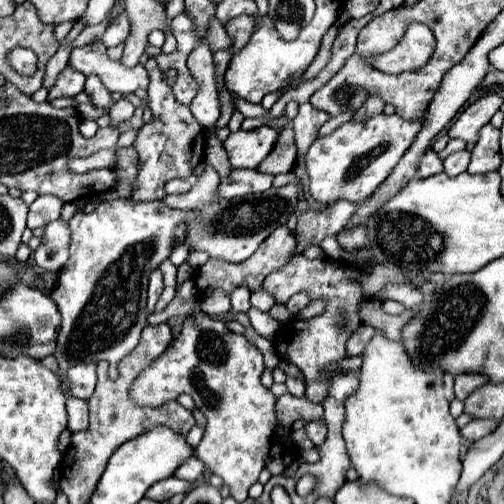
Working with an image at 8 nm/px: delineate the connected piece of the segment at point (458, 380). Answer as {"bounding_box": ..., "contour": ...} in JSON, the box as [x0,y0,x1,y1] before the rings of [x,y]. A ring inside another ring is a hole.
{"bounding_box":[455,372,489,400],"contour":[[[467,372],[467,374],[457,374],[457,376],[455,376],[455,396],[457,396],[459,400],[465,400],[475,388],[483,386],[487,380],[489,380],[489,378],[487,378],[485,374],[471,374],[471,372]]]}

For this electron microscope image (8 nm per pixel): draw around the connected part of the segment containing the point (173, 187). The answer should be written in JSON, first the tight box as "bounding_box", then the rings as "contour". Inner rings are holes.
{"bounding_box":[165,178,191,194],"contour":[[[173,178],[165,184],[165,190],[167,194],[175,194],[175,192],[187,192],[191,188],[191,180],[185,180],[185,178]]]}

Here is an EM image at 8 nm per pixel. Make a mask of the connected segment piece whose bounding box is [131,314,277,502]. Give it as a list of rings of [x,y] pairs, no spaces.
[[[197,314],[187,318],[181,334],[169,344],[169,350],[131,388],[131,398],[143,406],[161,406],[183,392],[193,398],[195,406],[207,418],[205,434],[195,448],[195,456],[223,480],[237,502],[243,502],[249,486],[257,482],[277,424],[277,398],[261,384],[263,368],[263,354],[243,334],[231,332],[225,322],[209,314]]]

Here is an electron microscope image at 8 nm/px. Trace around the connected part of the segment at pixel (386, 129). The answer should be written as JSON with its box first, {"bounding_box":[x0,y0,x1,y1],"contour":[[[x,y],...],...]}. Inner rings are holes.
{"bounding_box":[305,114,425,204],"contour":[[[377,114],[365,122],[347,122],[331,136],[317,138],[305,158],[311,196],[319,204],[329,204],[339,198],[361,204],[393,172],[399,158],[409,150],[417,132],[423,128],[423,122],[425,118],[405,120],[397,114]]]}

